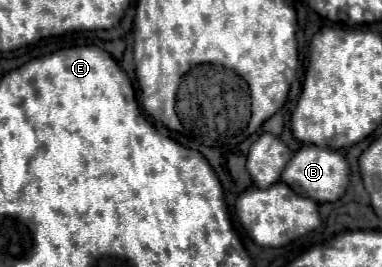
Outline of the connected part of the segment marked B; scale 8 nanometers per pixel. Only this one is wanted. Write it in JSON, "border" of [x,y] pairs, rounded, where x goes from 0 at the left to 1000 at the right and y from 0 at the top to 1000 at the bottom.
{"border":[[[804,539],[788,547],[772,569],[772,584],[757,599],[736,674],[746,689],[762,689],[762,704],[772,704],[783,734],[804,734],[825,757],[877,757],[914,697],[914,614],[898,592],[898,577],[882,562],[856,562],[856,554]]]}

